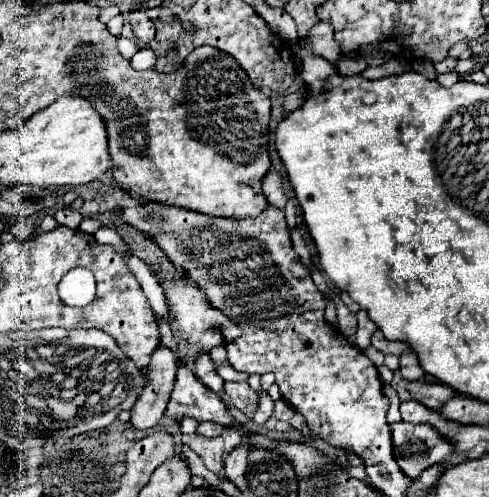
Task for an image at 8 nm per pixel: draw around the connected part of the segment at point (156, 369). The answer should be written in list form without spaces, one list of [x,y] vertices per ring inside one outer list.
[[[159,347],[147,367],[147,383],[131,409],[131,425],[135,429],[151,429],[165,413],[171,389],[175,385],[177,357],[171,349]]]

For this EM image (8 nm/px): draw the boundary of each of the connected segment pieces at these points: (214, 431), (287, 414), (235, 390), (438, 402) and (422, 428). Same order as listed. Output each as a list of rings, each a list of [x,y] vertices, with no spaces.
[[[199,423],[199,427],[197,427],[197,433],[203,435],[203,437],[217,437],[223,431],[225,429],[221,425],[215,425],[215,423]]]
[[[283,399],[275,401],[275,409],[273,415],[269,417],[269,423],[277,423],[277,421],[289,421],[295,415],[295,409],[291,409],[291,405],[287,405]]]
[[[225,381],[225,395],[229,397],[231,405],[241,409],[247,417],[251,417],[257,411],[257,399],[259,395],[247,385],[237,381]]]
[[[411,381],[407,385],[407,391],[411,393],[411,397],[419,403],[423,403],[425,407],[433,409],[433,411],[439,411],[443,407],[443,403],[451,397],[455,397],[455,391],[449,389],[447,385],[443,383],[437,383],[437,381]]]
[[[405,421],[393,423],[391,441],[395,445],[399,469],[411,479],[417,479],[427,467],[439,463],[437,459],[445,459],[453,453],[453,445],[431,429],[431,425],[413,425]]]

